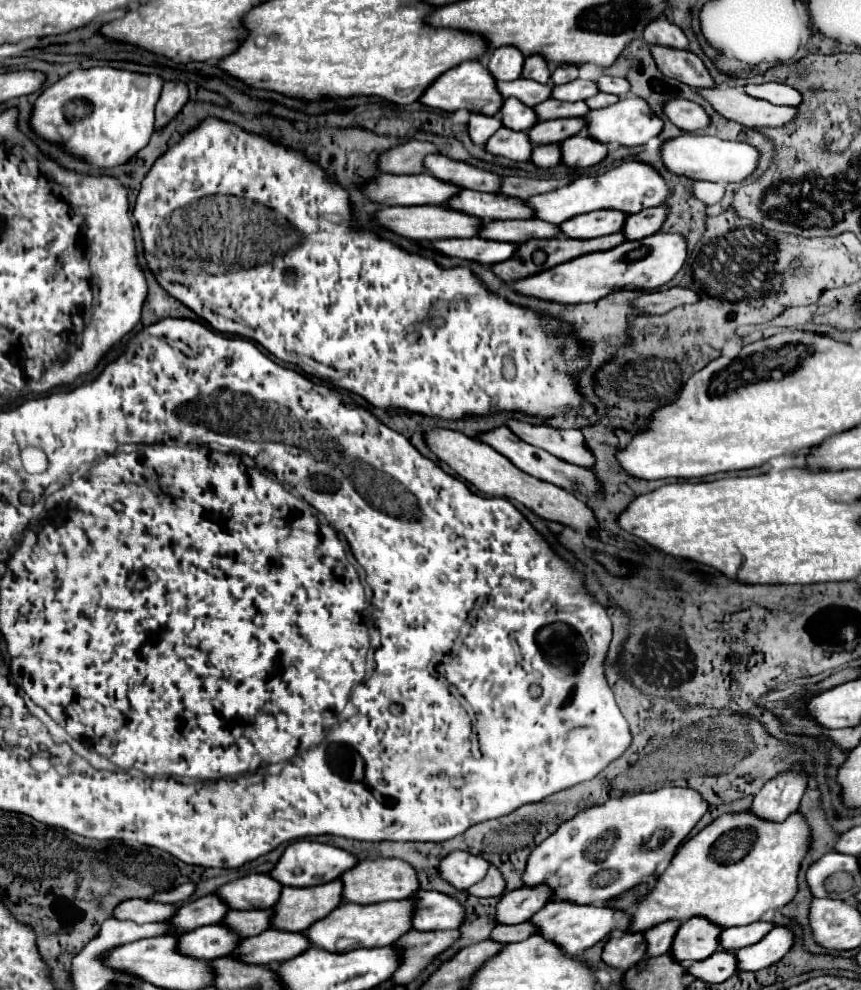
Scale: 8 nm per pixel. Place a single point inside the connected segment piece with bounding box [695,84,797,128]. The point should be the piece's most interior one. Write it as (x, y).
(732, 103)

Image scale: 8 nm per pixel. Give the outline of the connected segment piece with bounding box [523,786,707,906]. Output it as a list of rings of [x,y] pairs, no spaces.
[[[661,788],[655,792],[627,794],[621,798],[611,798],[601,806],[593,806],[577,814],[575,818],[563,822],[555,834],[543,840],[527,858],[523,872],[523,886],[545,884],[553,890],[551,900],[565,900],[575,904],[601,904],[623,894],[629,888],[639,886],[641,878],[651,876],[657,866],[667,862],[677,846],[689,836],[699,818],[707,812],[707,802],[699,798],[695,790],[689,788]]]

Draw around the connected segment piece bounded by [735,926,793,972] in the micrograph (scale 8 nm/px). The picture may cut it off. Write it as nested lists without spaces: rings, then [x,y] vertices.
[[[775,926],[757,944],[735,952],[737,970],[739,972],[757,972],[761,968],[767,968],[767,966],[779,962],[779,958],[783,958],[783,954],[787,954],[787,950],[791,946],[793,946],[791,930],[783,928],[783,926]]]

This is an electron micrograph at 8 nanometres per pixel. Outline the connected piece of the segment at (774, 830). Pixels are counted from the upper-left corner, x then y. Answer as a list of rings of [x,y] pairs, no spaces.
[[[751,812],[723,814],[677,850],[651,892],[639,900],[637,910],[629,918],[627,932],[647,932],[651,926],[659,926],[667,920],[681,924],[693,916],[703,916],[719,928],[751,924],[765,912],[777,910],[793,900],[797,892],[797,872],[809,844],[811,834],[801,812],[793,812],[785,822],[765,822]]]

